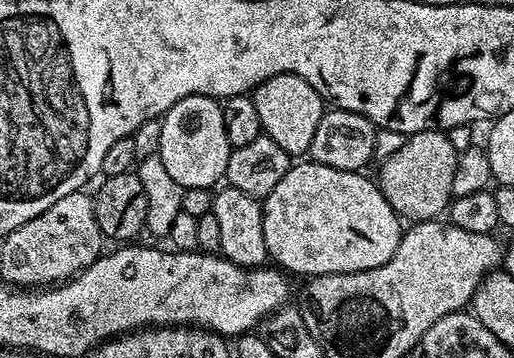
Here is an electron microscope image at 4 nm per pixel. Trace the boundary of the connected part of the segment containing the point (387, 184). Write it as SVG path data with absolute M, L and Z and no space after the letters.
M446 130L419 131L408 135L397 153L382 160L383 168L377 174L379 191L395 214L404 220L439 219L442 211L444 214L451 205L453 173L457 173L458 160L459 152L455 151Z

